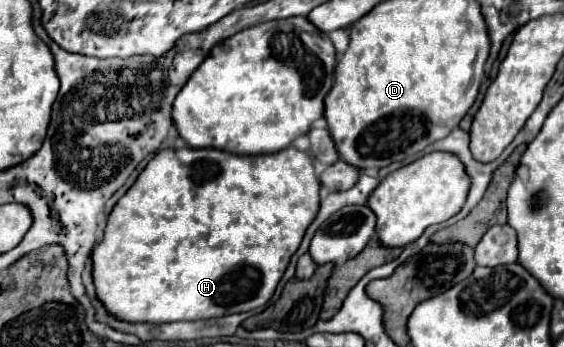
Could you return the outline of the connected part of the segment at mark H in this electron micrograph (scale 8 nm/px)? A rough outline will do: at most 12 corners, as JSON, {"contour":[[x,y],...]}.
{"contour":[[160,150],[92,256],[120,320],[272,298],[312,156]]}

